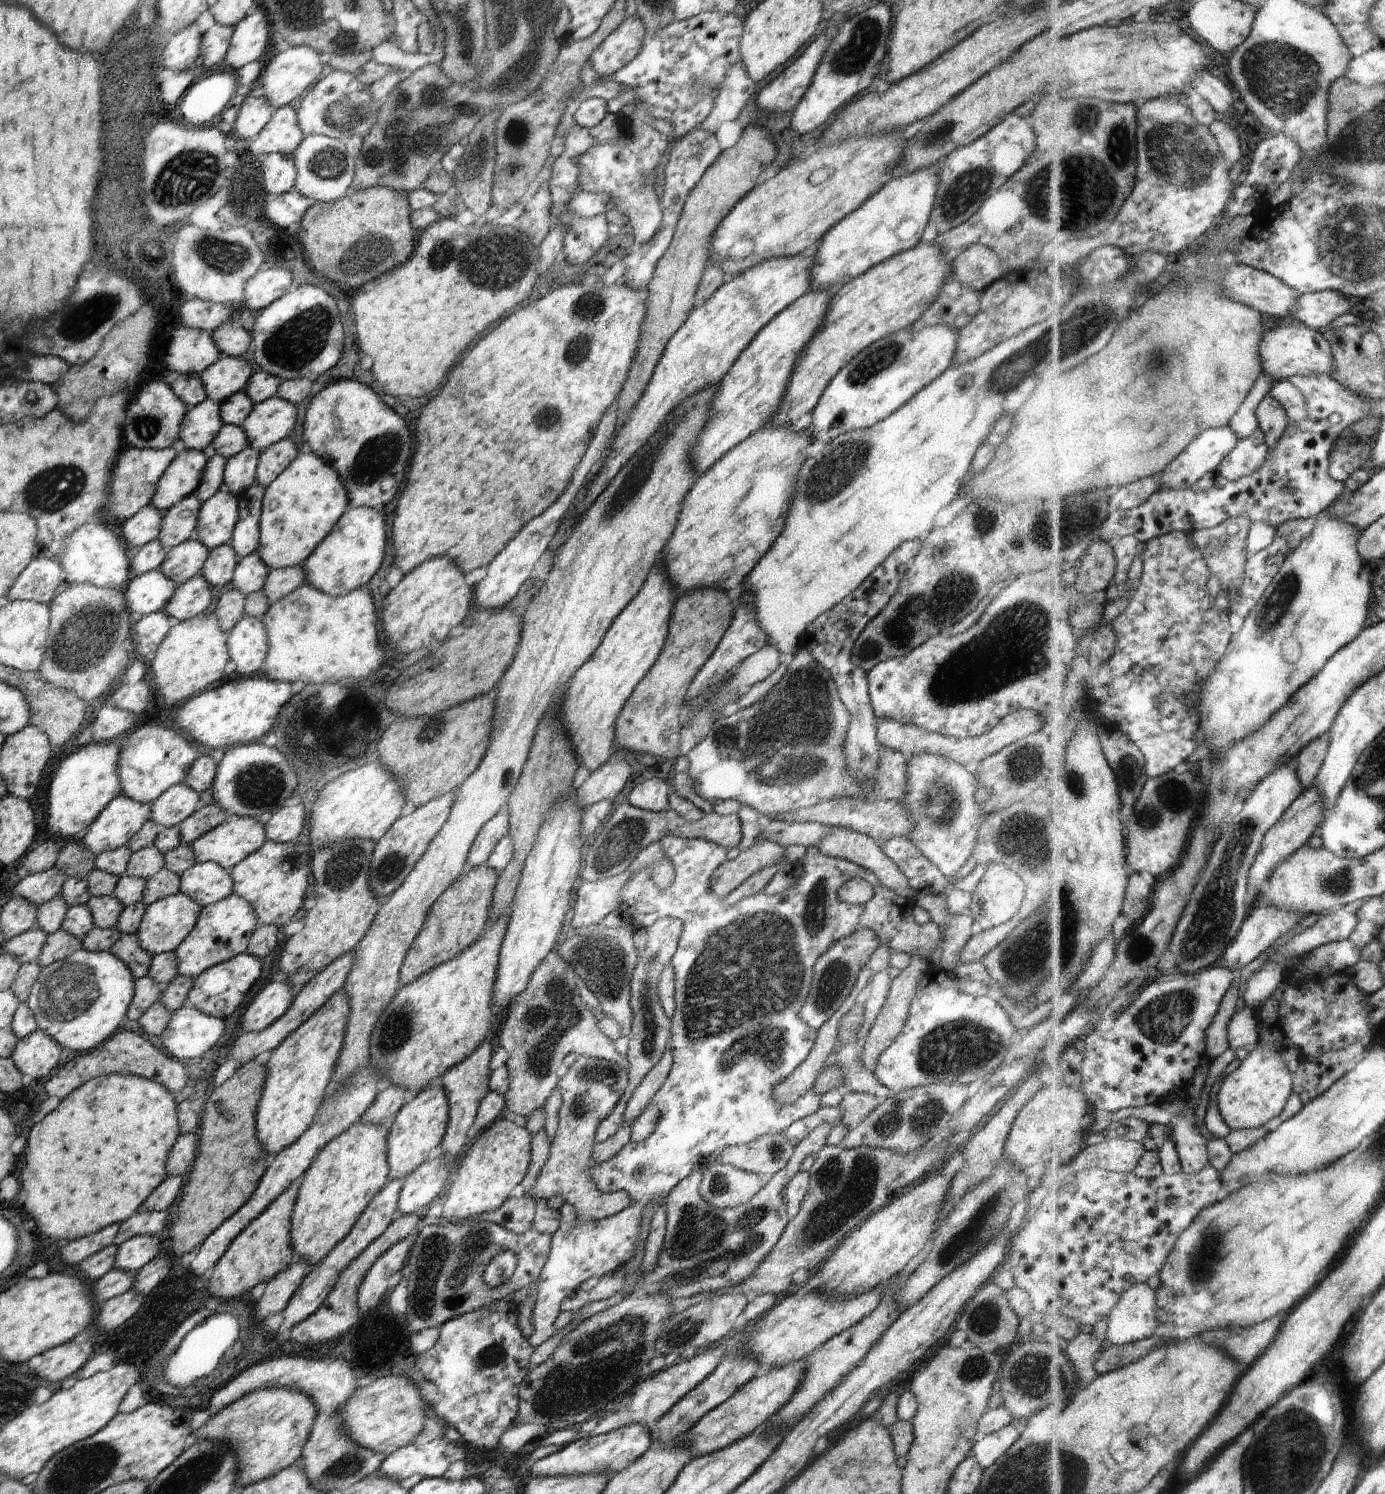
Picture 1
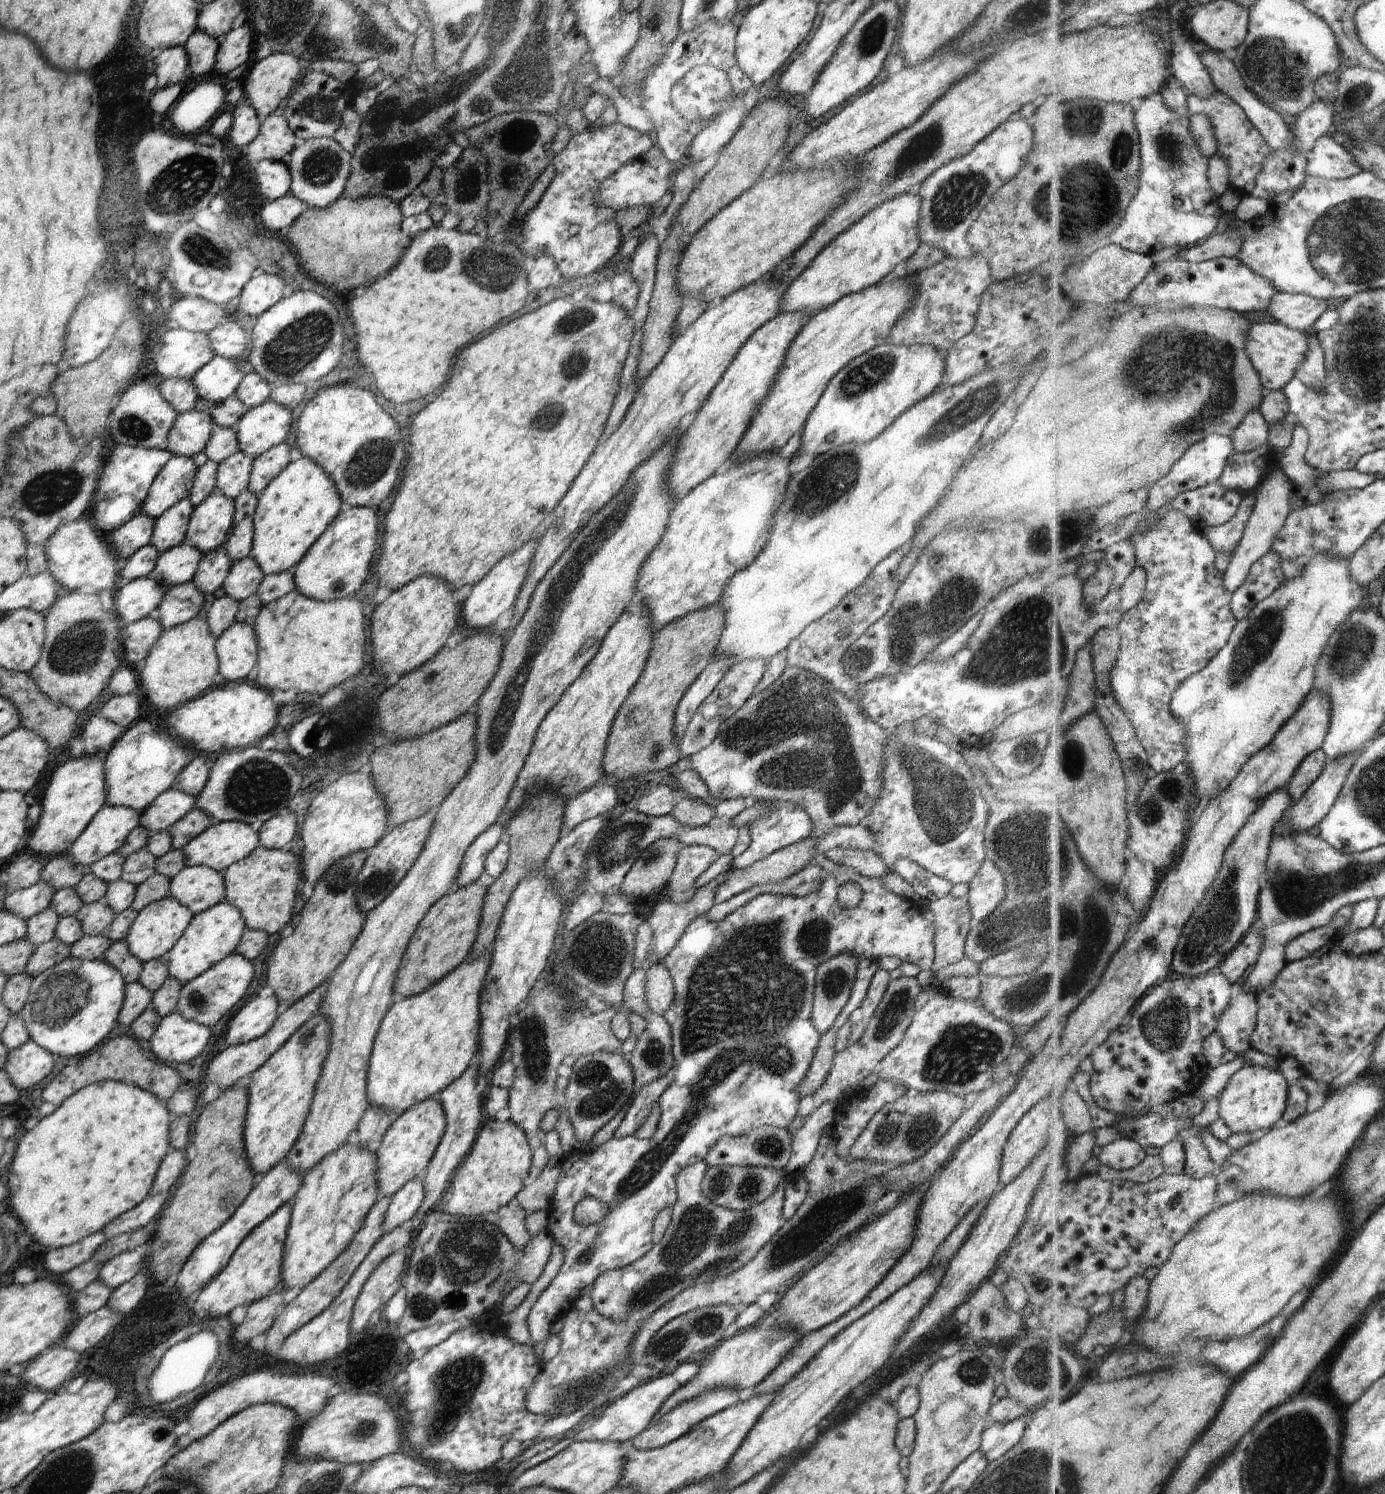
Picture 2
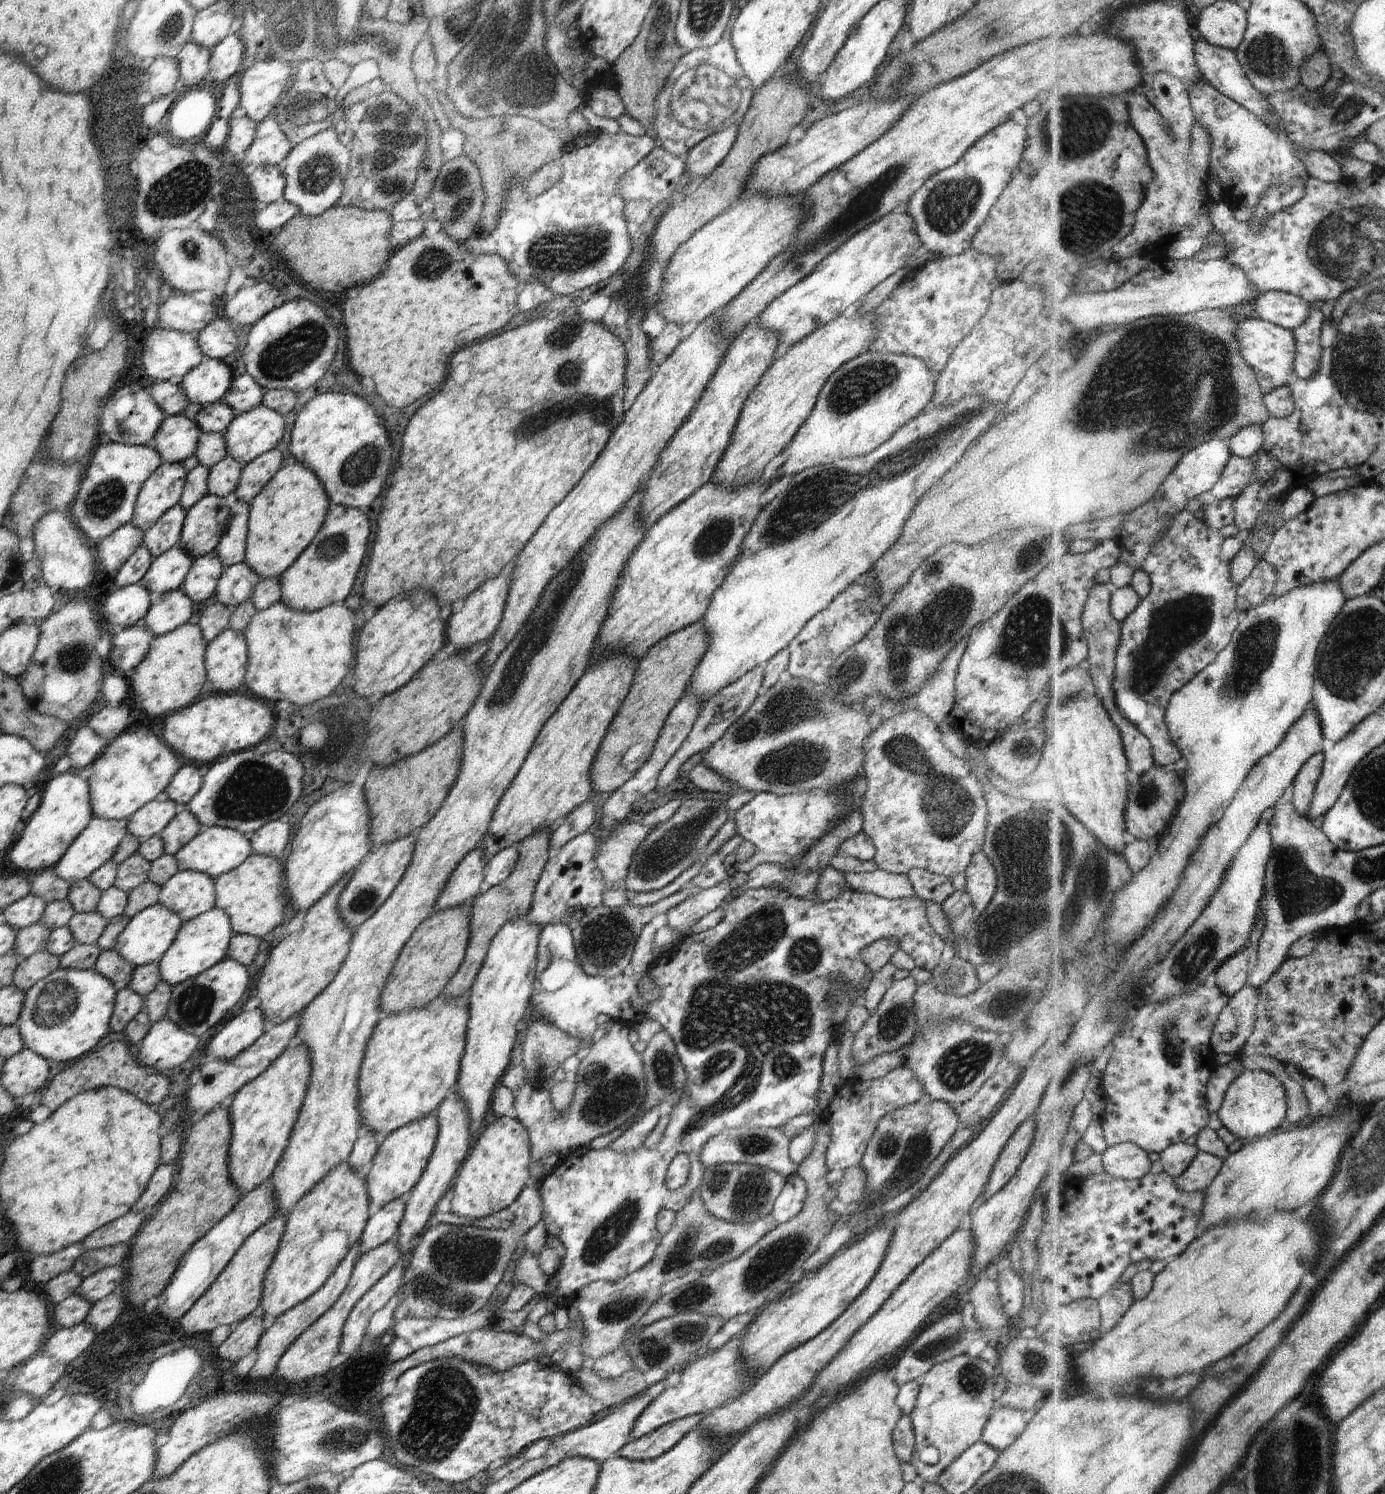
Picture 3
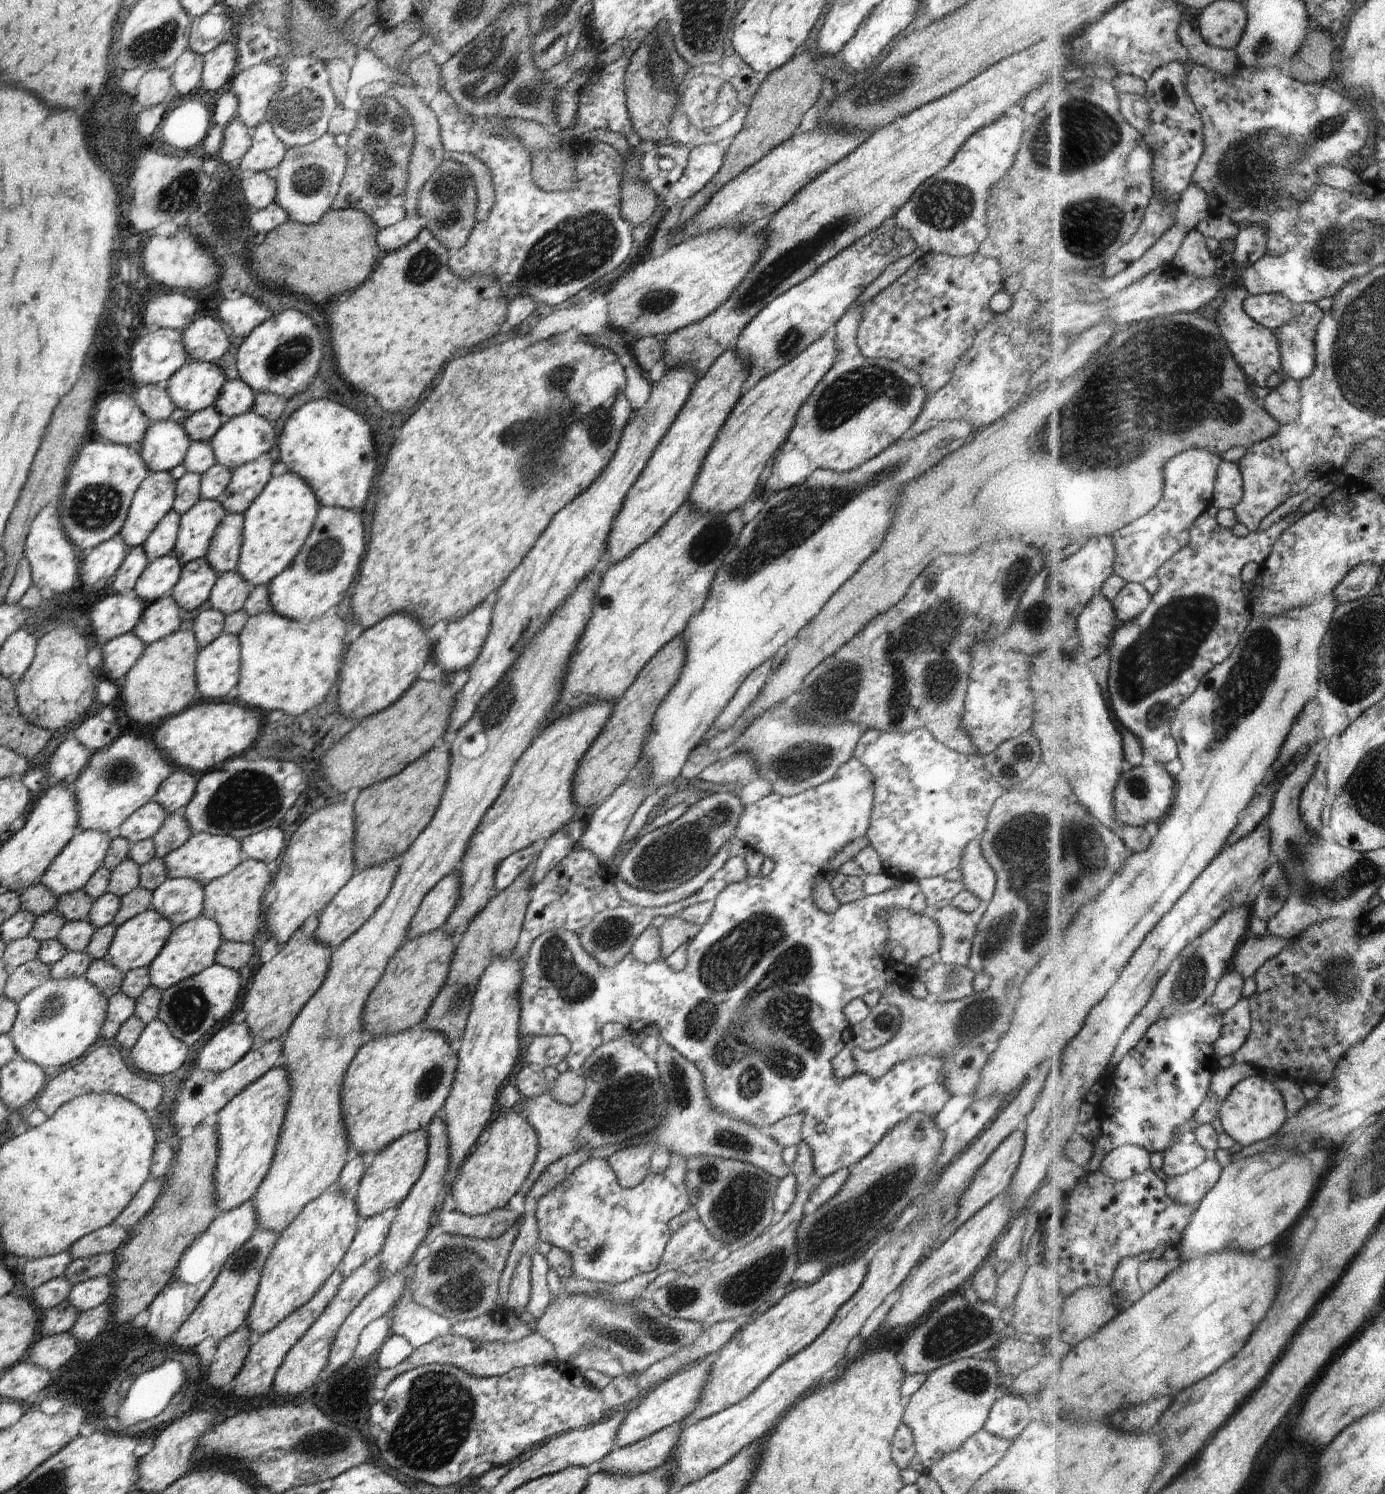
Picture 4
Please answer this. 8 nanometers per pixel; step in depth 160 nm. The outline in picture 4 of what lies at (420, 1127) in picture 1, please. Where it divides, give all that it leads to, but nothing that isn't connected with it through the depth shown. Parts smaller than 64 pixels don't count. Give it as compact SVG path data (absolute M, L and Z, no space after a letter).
M425 1130L408 1133L369 1158L364 1174L352 1192L361 1219L381 1215L385 1210L400 1206L423 1171L429 1151L428 1141Z

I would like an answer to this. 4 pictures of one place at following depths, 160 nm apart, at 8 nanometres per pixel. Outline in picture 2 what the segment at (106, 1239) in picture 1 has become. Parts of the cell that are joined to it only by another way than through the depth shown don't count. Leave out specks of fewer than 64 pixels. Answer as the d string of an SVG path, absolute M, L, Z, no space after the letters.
M97 1232L87 1236L77 1243L50 1249L46 1253L46 1264L52 1274L66 1274L69 1270L80 1266L83 1262L89 1261L96 1249L106 1240L103 1232Z

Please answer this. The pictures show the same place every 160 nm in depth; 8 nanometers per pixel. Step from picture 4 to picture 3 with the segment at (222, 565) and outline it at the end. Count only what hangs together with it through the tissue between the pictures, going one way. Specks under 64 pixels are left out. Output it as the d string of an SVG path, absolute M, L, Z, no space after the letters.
M238 501L230 508L226 532L220 537L214 550L225 568L244 560L248 521L249 504Z

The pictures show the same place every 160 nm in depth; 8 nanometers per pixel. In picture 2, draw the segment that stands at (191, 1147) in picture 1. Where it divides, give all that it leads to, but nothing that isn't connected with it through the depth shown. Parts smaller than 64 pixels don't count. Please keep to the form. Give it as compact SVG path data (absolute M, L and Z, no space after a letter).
M170 1150L158 1167L149 1195L170 1193L170 1190L178 1183L182 1171L186 1168L190 1155L190 1151Z

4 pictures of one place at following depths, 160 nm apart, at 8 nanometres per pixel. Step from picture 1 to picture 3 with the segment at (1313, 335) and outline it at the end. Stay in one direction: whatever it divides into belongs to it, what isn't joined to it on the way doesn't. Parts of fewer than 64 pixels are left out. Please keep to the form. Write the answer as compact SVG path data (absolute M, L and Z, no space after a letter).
M1256 315L1245 319L1239 325L1240 330L1237 335L1242 345L1243 355L1255 368L1262 386L1264 388L1268 386L1270 390L1275 391L1277 388L1289 385L1298 358L1296 333L1269 320L1260 319Z

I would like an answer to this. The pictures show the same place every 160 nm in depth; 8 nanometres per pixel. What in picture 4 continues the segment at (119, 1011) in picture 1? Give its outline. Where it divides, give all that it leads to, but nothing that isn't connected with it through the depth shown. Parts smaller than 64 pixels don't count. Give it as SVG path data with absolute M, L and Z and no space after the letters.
M50 979L31 990L17 1004L14 1024L7 1034L18 1056L39 1067L60 1068L86 1054L98 1040L106 1020L108 998L87 979Z

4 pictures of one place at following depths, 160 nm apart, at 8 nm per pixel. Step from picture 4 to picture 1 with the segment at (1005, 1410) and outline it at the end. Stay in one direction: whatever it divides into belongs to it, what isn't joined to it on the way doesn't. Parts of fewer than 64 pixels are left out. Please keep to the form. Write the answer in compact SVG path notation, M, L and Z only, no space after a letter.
M1013 1423L986 1436L978 1437L970 1454L978 1461L983 1470L987 1469L1020 1438L1020 1431L1021 1426Z

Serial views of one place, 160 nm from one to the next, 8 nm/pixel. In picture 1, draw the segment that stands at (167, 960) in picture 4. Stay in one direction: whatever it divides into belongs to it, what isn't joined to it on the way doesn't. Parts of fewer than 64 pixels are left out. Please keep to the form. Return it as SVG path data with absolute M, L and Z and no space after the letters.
M232 894L201 908L194 928L173 952L176 955L177 971L180 975L195 979L211 966L230 960L237 954L246 953L250 937L257 928L253 908L238 895Z

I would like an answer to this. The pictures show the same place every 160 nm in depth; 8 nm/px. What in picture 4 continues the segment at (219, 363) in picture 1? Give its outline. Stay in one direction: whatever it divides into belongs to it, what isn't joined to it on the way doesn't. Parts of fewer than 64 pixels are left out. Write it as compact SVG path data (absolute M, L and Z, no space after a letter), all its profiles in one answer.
M188 360L165 385L177 408L195 413L213 406L226 379L222 368L214 363Z

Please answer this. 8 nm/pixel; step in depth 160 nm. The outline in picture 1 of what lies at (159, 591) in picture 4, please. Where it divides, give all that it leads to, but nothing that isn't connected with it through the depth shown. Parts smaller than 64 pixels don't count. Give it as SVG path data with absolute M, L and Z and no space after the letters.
M195 537L190 538L167 550L159 569L167 579L173 580L180 586L200 574L210 551Z

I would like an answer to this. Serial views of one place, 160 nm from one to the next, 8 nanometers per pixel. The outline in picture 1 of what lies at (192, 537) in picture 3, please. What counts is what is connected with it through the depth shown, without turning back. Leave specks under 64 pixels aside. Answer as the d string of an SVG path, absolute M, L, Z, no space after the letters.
M218 491L200 507L194 537L212 550L228 543L238 522L238 499Z

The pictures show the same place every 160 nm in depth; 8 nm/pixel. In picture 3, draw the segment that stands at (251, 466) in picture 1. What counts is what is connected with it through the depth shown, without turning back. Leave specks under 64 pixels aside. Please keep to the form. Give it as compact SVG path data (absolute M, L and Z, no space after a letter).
M228 455L217 462L209 470L208 494L222 498L232 494L232 491L237 487L243 465Z

